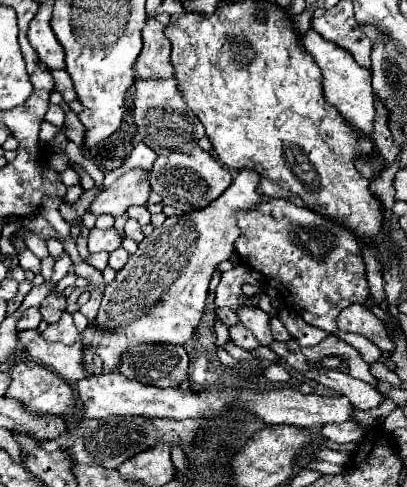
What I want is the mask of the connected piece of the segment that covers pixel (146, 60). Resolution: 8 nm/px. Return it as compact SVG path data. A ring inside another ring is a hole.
M146 20L142 42L144 48L136 60L136 74L152 78L172 78L174 68L170 64L170 42L164 36L164 26L158 20Z

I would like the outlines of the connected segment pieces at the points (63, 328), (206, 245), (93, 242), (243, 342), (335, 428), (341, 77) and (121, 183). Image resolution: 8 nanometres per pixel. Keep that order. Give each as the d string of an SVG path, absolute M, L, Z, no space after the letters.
M64 312L58 322L48 324L46 340L48 342L62 342L62 344L68 344L68 346L72 346L76 340L80 340L80 334L78 334L78 330L72 322L72 314Z
M240 170L238 176L234 178L234 182L230 184L228 192L224 192L224 196L220 196L220 200L214 200L212 204L208 204L208 208L202 208L202 210L194 210L194 212L180 214L180 216L168 216L162 226L154 228L154 232L138 244L138 264L146 266L146 270L134 270L134 254L132 254L128 258L126 266L122 270L118 270L116 280L106 286L96 320L90 326L86 326L86 330L82 332L84 366L88 372L92 372L92 368L94 368L94 356L98 356L102 360L102 372L108 374L114 370L118 372L122 354L130 346L136 346L136 344L184 344L192 338L192 334L204 314L204 302L208 296L210 278L212 278L216 266L234 254L234 242L240 236L238 214L254 210L264 200L264 196L258 192L258 184L260 184L260 174L256 170Z
M92 228L88 236L88 250L90 252L114 252L116 248L120 248L122 240L124 240L124 234L120 234L116 228L108 228L108 230Z
M234 324L230 328L230 338L236 346L244 348L244 350L252 350L252 348L258 348L258 340L252 336L252 332L248 332L248 328L244 328L244 324Z
M344 422L344 424L328 424L320 430L320 434L336 444L348 444L348 442L360 442L364 436L364 428L354 422Z
M310 30L306 36L300 38L302 46L306 48L308 54L312 54L312 58L316 60L316 64L322 70L324 76L324 98L328 104L336 106L338 112L344 116L344 120L362 136L366 136L368 140L372 140L372 132L374 132L374 116L376 116L376 108L374 108L374 94L372 94L372 86L370 86L370 70L362 68L356 64L356 60L352 58L350 52L346 52L344 48L336 46L334 42L324 40L318 32Z
M134 168L124 172L110 188L100 192L90 206L90 212L94 212L96 216L120 216L134 204L146 204L150 192L150 172Z

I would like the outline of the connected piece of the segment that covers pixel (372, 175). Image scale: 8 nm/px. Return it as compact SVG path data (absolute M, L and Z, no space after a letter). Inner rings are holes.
M374 150L374 154L358 154L356 168L364 178L376 180L382 174L382 170L386 168L386 160L376 150Z

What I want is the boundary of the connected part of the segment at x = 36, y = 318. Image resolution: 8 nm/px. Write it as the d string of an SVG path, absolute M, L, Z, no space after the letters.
M28 308L24 312L24 316L18 320L18 330L30 330L30 328L38 328L42 316L40 316L40 310L38 308Z

